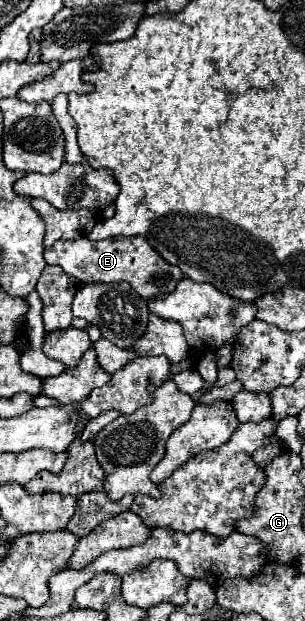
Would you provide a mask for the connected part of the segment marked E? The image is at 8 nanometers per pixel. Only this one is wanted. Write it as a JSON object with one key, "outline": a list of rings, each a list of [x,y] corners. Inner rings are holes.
{"outline":[[[85,236],[73,242],[55,242],[45,250],[45,262],[61,266],[69,276],[75,276],[83,284],[95,282],[127,282],[145,300],[167,296],[175,290],[183,272],[177,266],[165,262],[145,238],[105,238],[89,242]]]}

